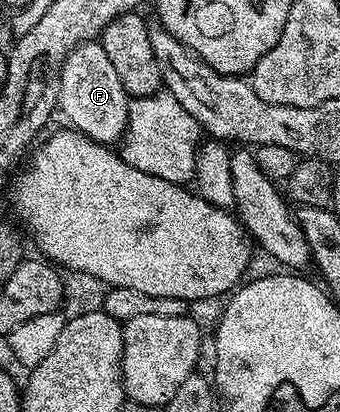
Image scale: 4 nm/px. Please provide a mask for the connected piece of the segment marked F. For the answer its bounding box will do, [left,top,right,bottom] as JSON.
[56,40,129,145]

